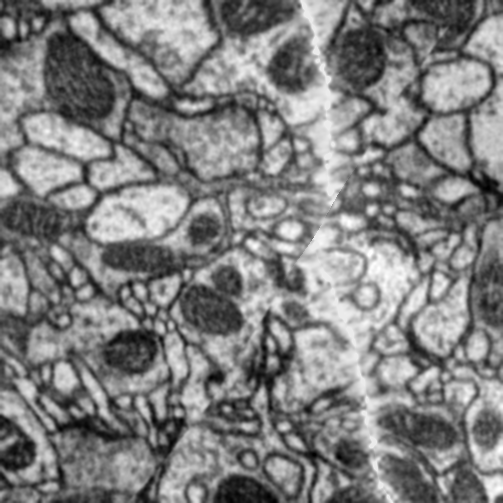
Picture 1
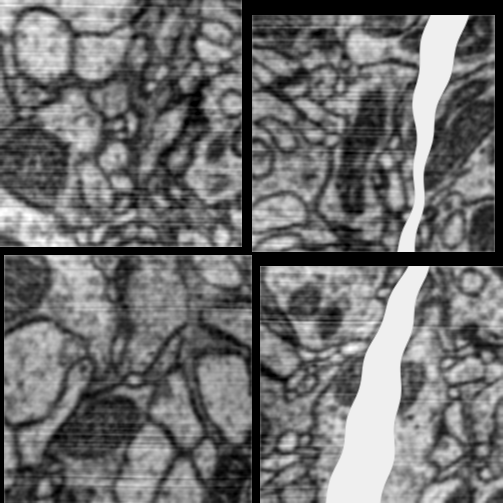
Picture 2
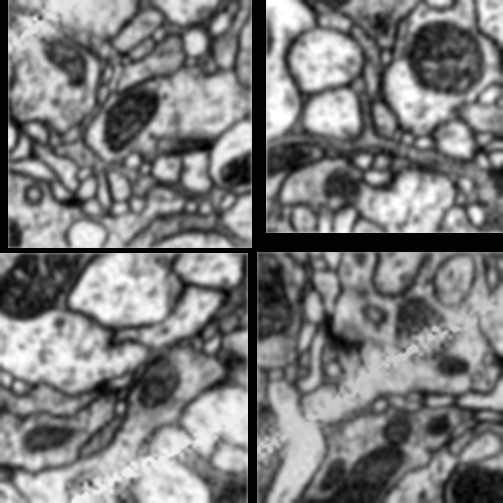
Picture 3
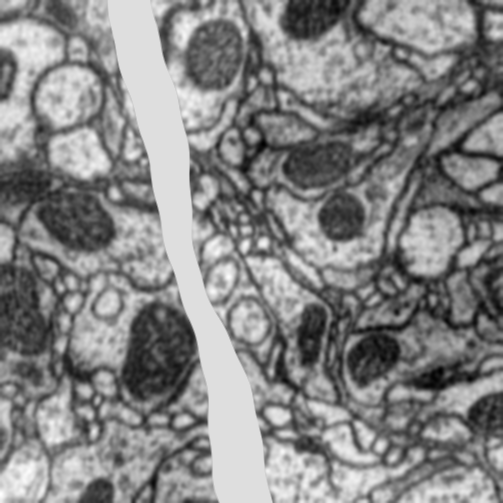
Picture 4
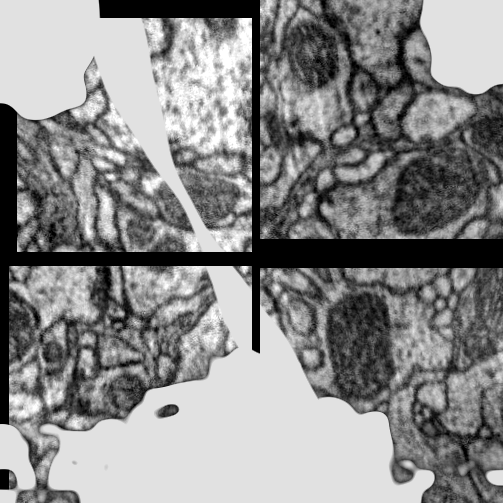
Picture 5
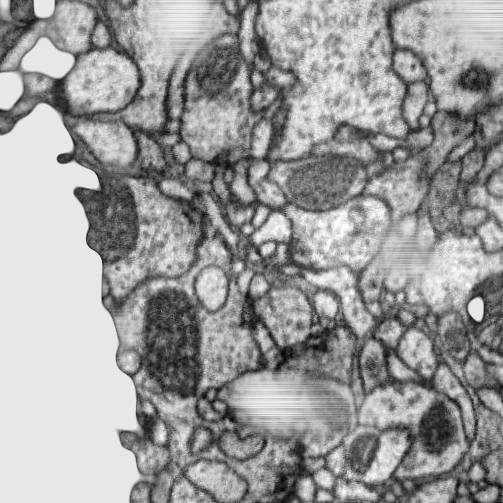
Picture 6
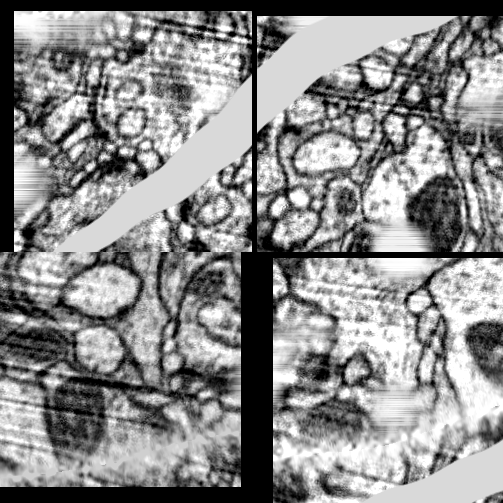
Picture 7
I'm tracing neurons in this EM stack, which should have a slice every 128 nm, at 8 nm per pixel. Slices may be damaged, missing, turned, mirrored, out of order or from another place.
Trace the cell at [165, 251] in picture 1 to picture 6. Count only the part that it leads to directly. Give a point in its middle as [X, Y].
[390, 330]

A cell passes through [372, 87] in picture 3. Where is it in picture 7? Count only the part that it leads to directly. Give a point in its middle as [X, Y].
[128, 376]

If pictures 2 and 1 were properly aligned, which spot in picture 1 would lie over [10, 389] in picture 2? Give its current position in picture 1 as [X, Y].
[122, 0]

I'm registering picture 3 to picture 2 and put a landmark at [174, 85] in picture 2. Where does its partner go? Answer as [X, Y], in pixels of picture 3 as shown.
[350, 181]

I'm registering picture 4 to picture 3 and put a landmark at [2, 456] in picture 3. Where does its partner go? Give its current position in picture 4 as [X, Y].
[267, 183]

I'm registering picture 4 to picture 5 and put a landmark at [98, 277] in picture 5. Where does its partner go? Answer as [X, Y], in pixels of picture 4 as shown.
[405, 244]

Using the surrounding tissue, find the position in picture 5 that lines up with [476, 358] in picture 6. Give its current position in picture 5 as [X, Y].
[26, 376]

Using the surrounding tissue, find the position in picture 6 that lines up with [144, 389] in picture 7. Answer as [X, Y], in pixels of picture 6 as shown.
[172, 185]

